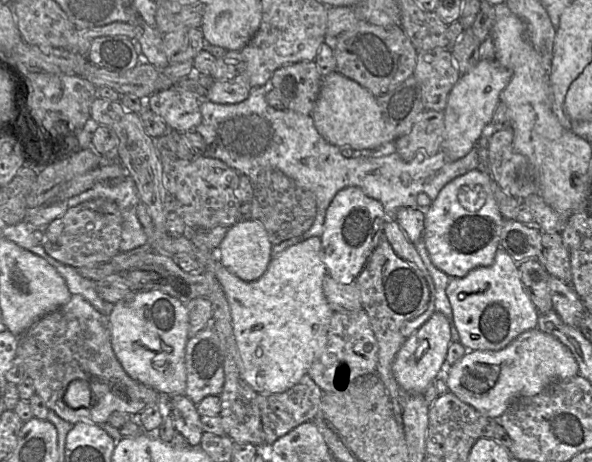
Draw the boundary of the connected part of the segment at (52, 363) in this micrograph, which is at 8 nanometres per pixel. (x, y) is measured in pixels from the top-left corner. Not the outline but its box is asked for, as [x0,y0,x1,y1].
[16,295,159,425]

